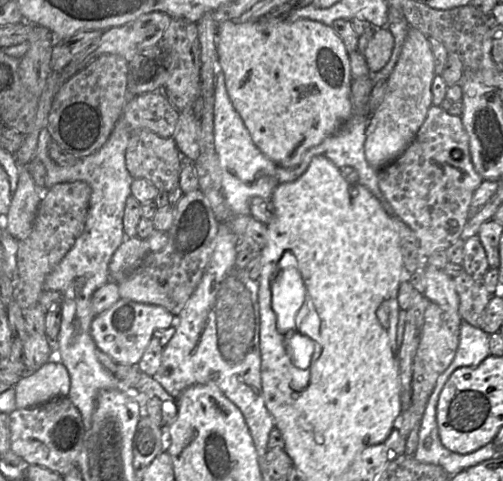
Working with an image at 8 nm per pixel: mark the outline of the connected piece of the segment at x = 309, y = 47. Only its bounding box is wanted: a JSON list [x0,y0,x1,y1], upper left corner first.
[216,18,354,167]

